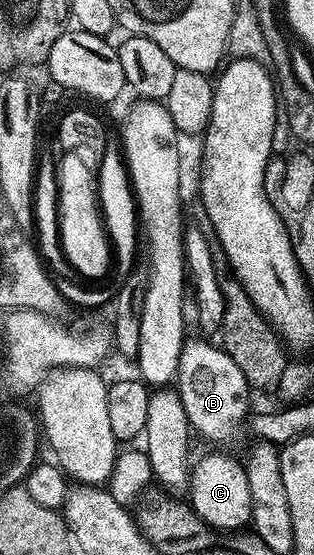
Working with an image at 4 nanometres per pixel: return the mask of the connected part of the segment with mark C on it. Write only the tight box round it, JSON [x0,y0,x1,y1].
[190,455,252,532]

